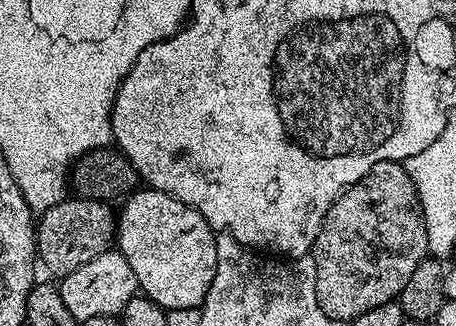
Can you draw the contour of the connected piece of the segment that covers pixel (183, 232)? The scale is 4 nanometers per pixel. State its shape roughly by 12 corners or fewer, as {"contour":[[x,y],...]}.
{"contour":[[149,187],[116,249],[165,310],[199,308],[216,275],[204,215]]}

